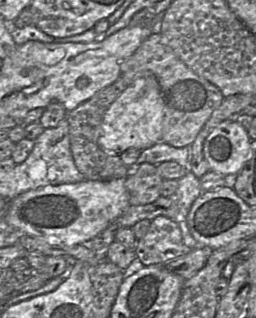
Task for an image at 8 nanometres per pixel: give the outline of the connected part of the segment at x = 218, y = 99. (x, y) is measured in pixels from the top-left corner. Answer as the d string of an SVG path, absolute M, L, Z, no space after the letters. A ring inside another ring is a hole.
M152 33L121 66L121 77L126 87L136 78L143 76L144 72L152 72L155 75L163 94L165 115L160 142L176 148L191 146L213 111L222 103L222 92L192 71L176 55L161 33Z

